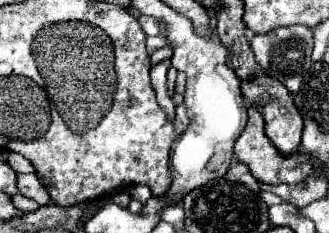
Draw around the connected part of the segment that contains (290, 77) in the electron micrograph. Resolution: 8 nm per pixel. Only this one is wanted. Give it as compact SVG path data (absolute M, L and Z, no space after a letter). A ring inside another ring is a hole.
M289 25L289 27L277 27L265 35L255 35L251 39L251 49L255 53L255 61L263 69L265 75L281 81L291 93L301 87L303 73L309 69L311 61L311 49L313 49L313 29L307 25Z

